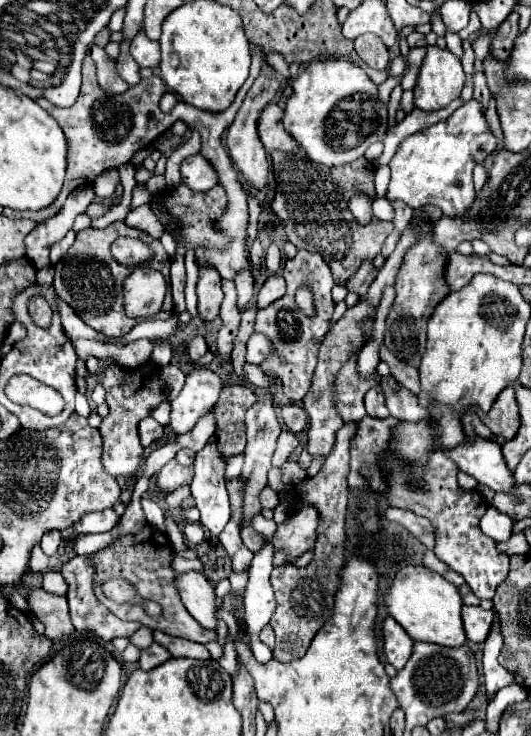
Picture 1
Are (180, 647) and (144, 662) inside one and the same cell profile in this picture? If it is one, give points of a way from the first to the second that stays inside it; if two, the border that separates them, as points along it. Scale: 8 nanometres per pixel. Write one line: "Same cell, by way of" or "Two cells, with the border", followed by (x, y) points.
Two cells, with the border (154, 642), (157, 642), (159, 643), (159, 645), (165, 647), (165, 649), (167, 649), (167, 651), (169, 651), (169, 653), (171, 653), (172, 656)

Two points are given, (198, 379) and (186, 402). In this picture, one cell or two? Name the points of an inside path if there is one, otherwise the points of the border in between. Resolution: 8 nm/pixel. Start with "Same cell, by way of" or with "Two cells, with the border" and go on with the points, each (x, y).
Same cell, by way of (193, 389)

